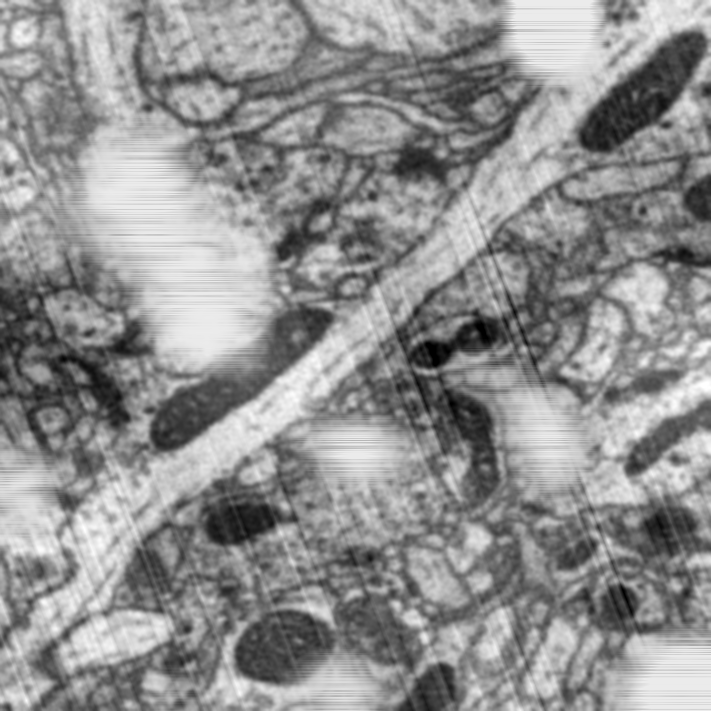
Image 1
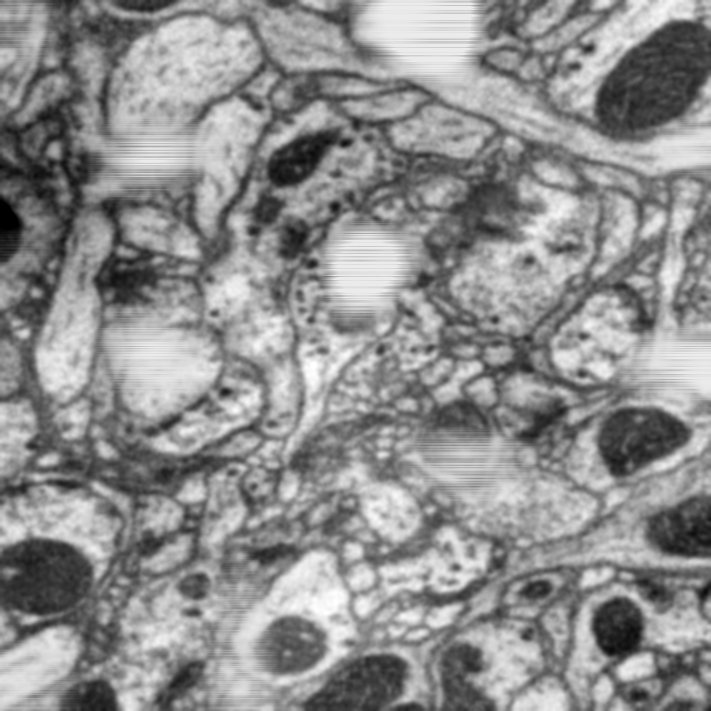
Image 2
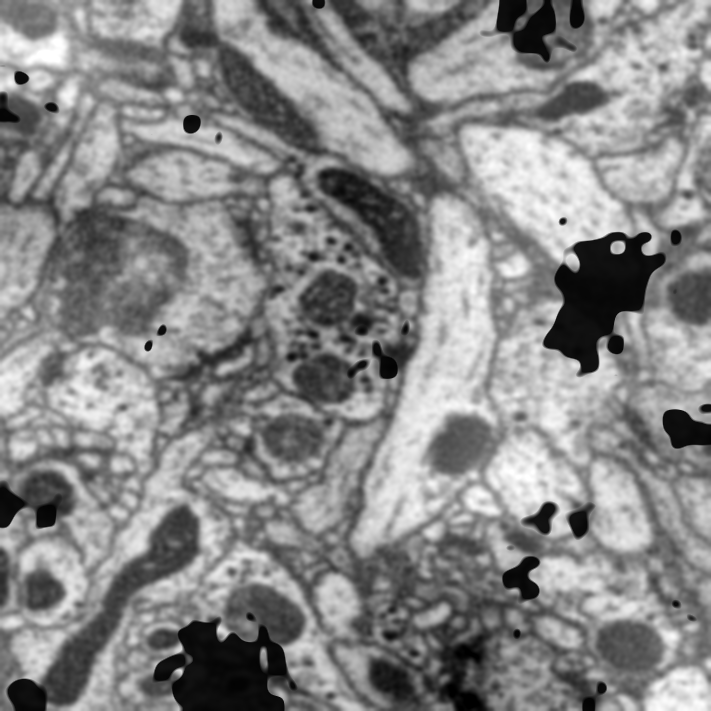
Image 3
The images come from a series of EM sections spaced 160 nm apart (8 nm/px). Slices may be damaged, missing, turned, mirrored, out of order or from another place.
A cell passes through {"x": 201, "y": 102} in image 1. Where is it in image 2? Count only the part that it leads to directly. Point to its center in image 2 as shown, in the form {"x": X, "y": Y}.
{"x": 223, "y": 140}

